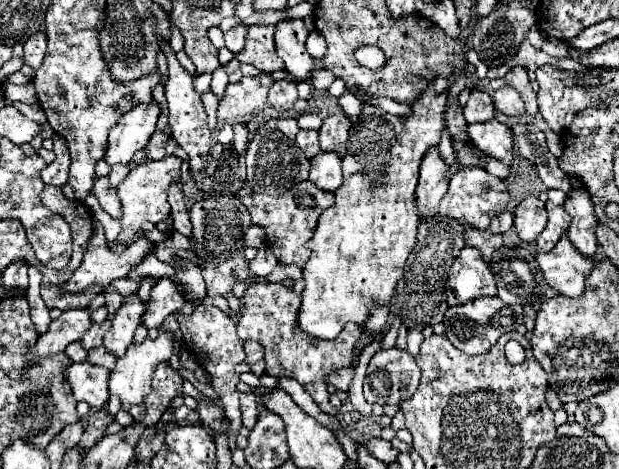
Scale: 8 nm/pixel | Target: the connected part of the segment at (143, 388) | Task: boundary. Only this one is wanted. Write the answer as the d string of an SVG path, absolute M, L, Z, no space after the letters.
M163 331L163 333L159 333L157 339L145 339L141 345L127 347L125 357L117 359L117 365L109 377L109 391L121 399L123 411L129 411L129 407L143 403L145 395L149 395L149 391L151 391L151 377L153 377L155 367L161 361L167 361L171 357L171 351L173 351L173 335Z

